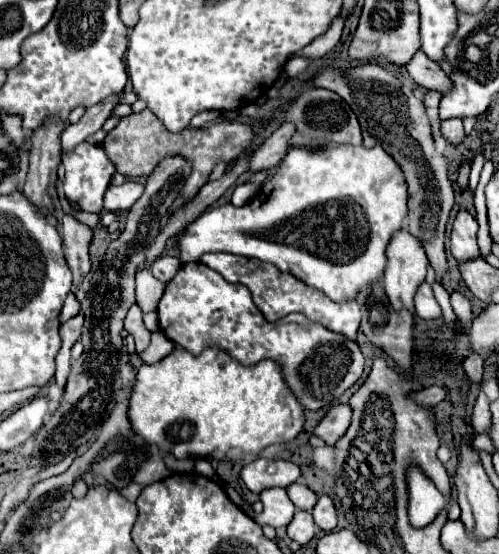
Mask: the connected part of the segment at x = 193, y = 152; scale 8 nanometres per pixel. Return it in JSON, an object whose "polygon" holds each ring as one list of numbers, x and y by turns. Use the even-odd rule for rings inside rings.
{"polygon":[[144,109,140,113,132,113,128,117,122,117,118,127,114,127,106,135,102,149,106,151,110,161,116,165,118,173,128,175,128,177,150,175,152,169,158,165,158,161,168,157,168,155,182,155,188,161,192,161,192,175,184,185,182,197,176,199,172,203,172,207,168,209,168,215,172,215,178,207,182,207,186,201,190,201,206,185,206,181,208,181,208,177,218,161,224,161,230,165,234,159,248,153,250,141,252,141,252,127,248,127,244,123,220,121,220,123,212,123,212,125,206,125,200,129,194,129,188,125,180,133,172,133,172,131,164,129,164,123,160,123,158,117,150,109]]}

